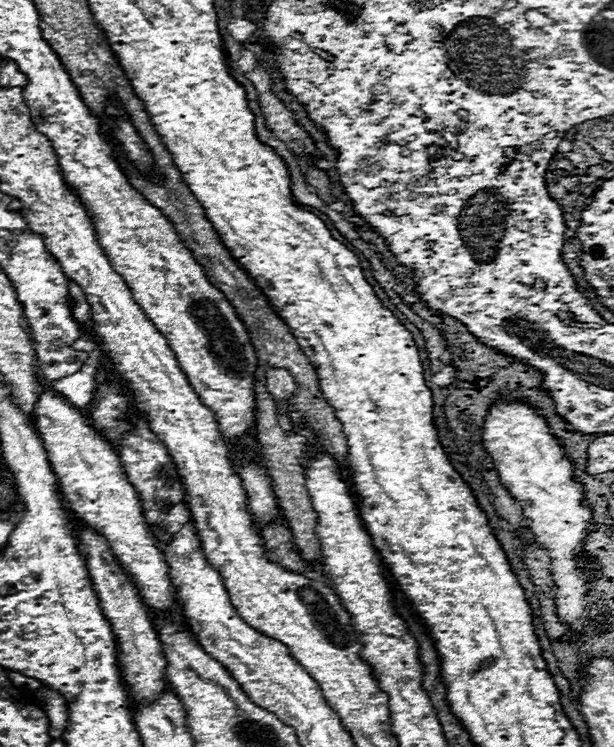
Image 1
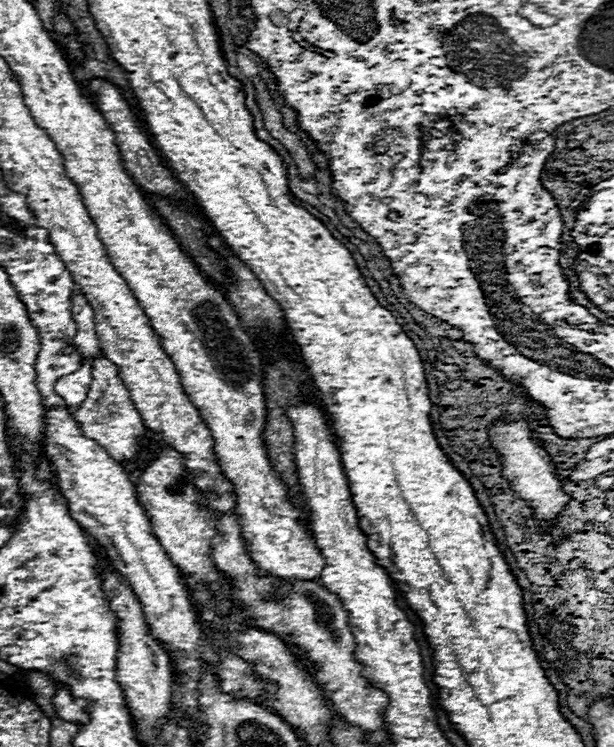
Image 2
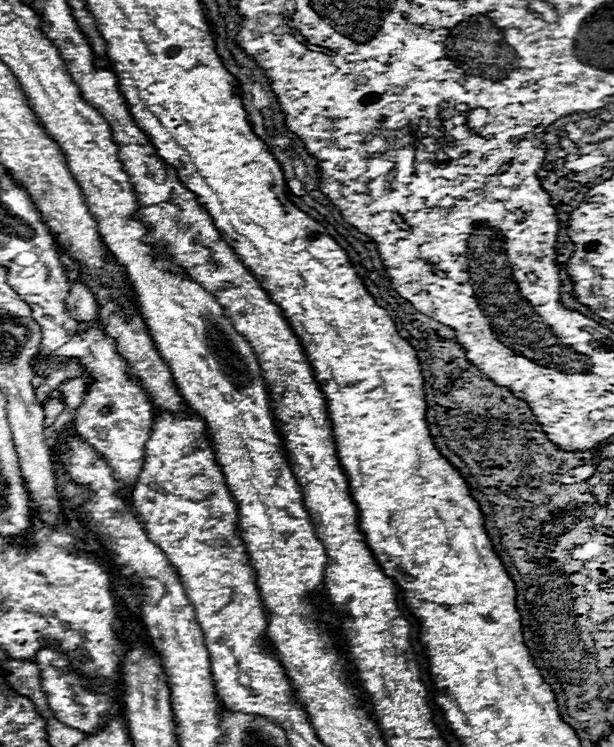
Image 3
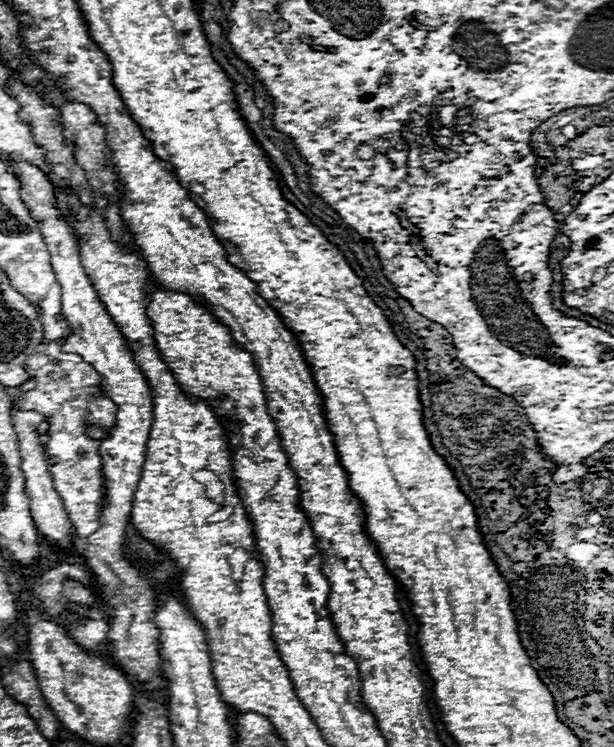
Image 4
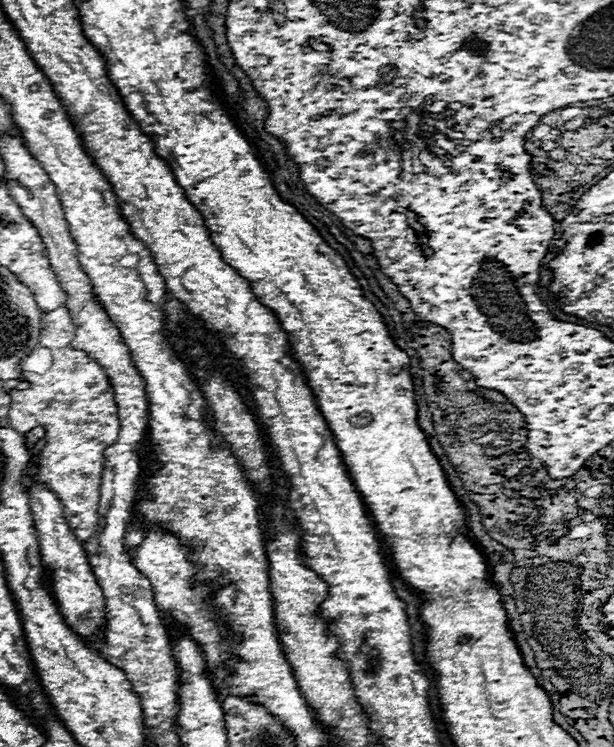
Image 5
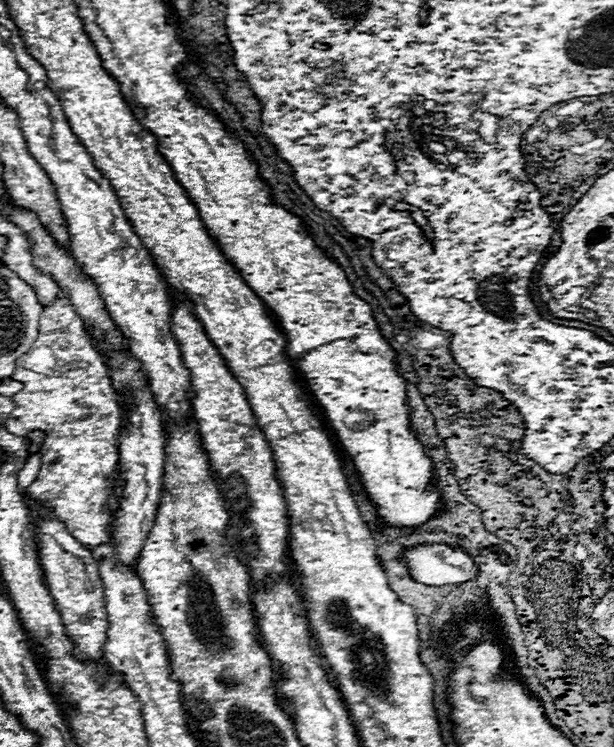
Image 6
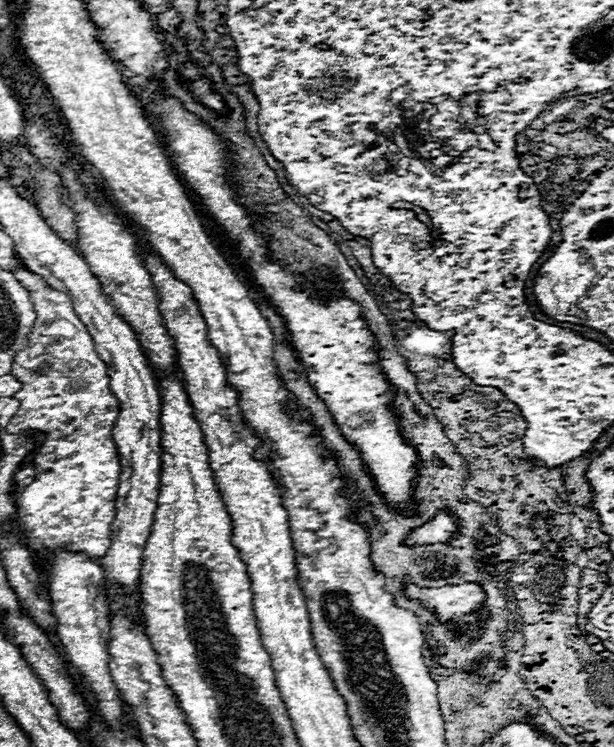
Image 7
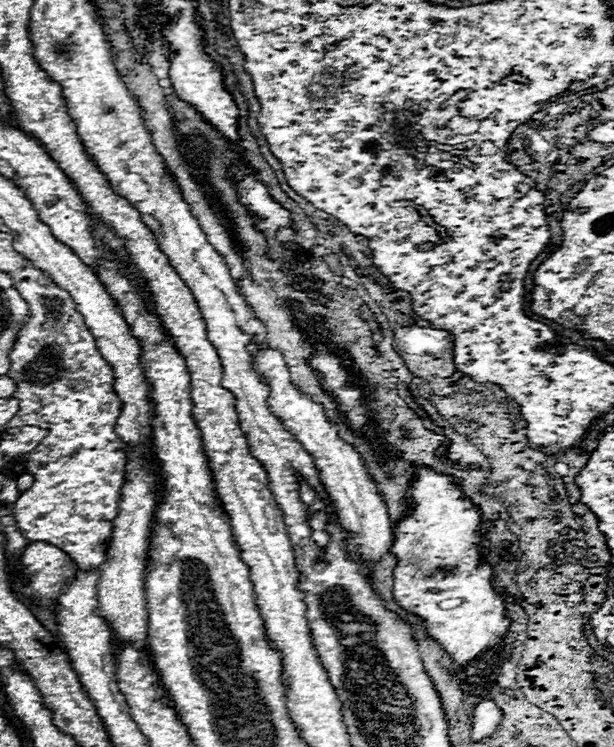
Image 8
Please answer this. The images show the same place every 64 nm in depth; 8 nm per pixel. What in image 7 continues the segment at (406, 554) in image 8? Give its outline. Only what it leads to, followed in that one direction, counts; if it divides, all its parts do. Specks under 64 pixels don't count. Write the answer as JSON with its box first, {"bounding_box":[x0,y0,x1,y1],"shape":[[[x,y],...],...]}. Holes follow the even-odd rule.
{"bounding_box":[406,514,484,622],"shape":[[[438,514],[432,522],[416,528],[410,532],[408,544],[432,544],[432,542],[444,542],[450,538],[450,534],[456,530],[454,518],[448,514]],[[462,584],[462,586],[444,586],[444,588],[418,588],[406,586],[408,596],[422,600],[424,606],[436,608],[440,620],[458,618],[460,622],[476,620],[474,608],[484,600],[484,592],[478,584]]]}

